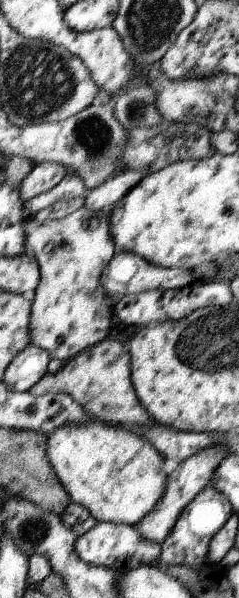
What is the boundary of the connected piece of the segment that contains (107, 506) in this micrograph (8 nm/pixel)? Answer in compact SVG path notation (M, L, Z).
M91 416L86 424L62 426L48 436L46 454L58 480L68 492L72 502L88 509L90 516L97 522L110 522L110 524L120 522L120 524L136 526L146 514L152 512L152 508L166 494L168 475L163 469L165 458L159 456L159 452L152 444L138 434L132 434L121 426L112 426Z

